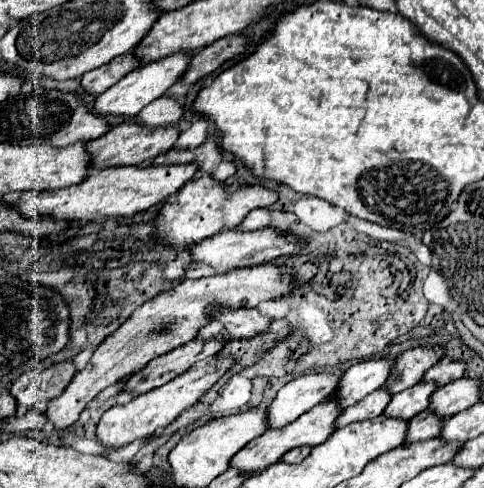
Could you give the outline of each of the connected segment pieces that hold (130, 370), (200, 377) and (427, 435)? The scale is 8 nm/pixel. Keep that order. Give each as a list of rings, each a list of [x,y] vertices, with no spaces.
[[[260,264],[252,268],[240,268],[228,274],[216,274],[206,276],[198,280],[186,280],[180,282],[176,288],[166,290],[152,300],[138,306],[132,316],[116,330],[112,332],[92,354],[86,368],[76,372],[72,382],[66,386],[66,390],[48,402],[46,416],[56,424],[56,428],[66,428],[74,424],[82,412],[82,408],[104,388],[116,384],[118,380],[142,370],[150,360],[158,358],[160,354],[166,354],[186,342],[190,342],[198,328],[208,322],[206,306],[208,304],[220,304],[230,308],[254,308],[262,300],[274,300],[292,290],[292,278],[282,268],[276,268],[274,264]]]
[[[212,358],[204,364],[190,368],[188,372],[176,376],[172,382],[134,398],[128,404],[116,404],[116,406],[108,408],[96,426],[96,440],[108,448],[122,448],[122,446],[128,446],[130,442],[146,440],[146,438],[162,432],[182,410],[186,410],[188,406],[198,402],[198,398],[230,368],[230,364],[232,364],[230,358],[224,358],[224,360]]]
[[[424,410],[424,412],[416,414],[414,418],[408,420],[408,432],[406,432],[404,446],[412,444],[412,442],[422,442],[422,440],[434,438],[440,432],[440,426],[442,426],[442,420],[436,418],[434,412]]]

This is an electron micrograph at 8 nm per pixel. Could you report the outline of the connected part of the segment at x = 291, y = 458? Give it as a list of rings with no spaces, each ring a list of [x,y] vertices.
[[[300,446],[300,448],[294,448],[294,450],[286,452],[280,462],[284,462],[284,464],[298,464],[298,462],[302,462],[308,454],[310,454],[310,446]]]

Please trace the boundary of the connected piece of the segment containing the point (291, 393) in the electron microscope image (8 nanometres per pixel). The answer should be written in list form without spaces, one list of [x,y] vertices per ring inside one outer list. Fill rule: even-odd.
[[[306,374],[290,380],[282,386],[276,398],[266,408],[266,426],[268,428],[284,428],[294,422],[300,414],[324,402],[328,394],[336,388],[338,376],[332,374]]]

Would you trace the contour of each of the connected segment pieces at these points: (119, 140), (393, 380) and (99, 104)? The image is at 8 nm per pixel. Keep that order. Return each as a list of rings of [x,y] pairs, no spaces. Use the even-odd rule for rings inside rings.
[[[128,120],[122,122],[118,126],[114,126],[112,130],[108,130],[106,134],[102,134],[100,138],[94,138],[86,144],[86,152],[90,154],[90,168],[110,168],[110,166],[142,166],[144,162],[154,160],[158,154],[164,154],[172,148],[174,140],[178,138],[180,130],[176,126],[168,126],[168,128],[146,128],[146,126],[138,126],[136,122]]]
[[[412,348],[398,354],[384,388],[390,394],[398,394],[406,388],[412,388],[414,384],[420,382],[424,372],[432,368],[440,358],[442,348]]]
[[[180,52],[180,54],[166,56],[166,58],[158,60],[158,62],[150,62],[150,64],[138,66],[136,70],[128,72],[120,82],[110,86],[102,96],[96,98],[94,112],[102,114],[102,116],[108,116],[108,114],[114,114],[114,116],[136,116],[146,104],[150,104],[152,100],[160,98],[172,84],[178,82],[178,78],[186,70],[188,62],[190,62],[190,54],[188,52]]]

